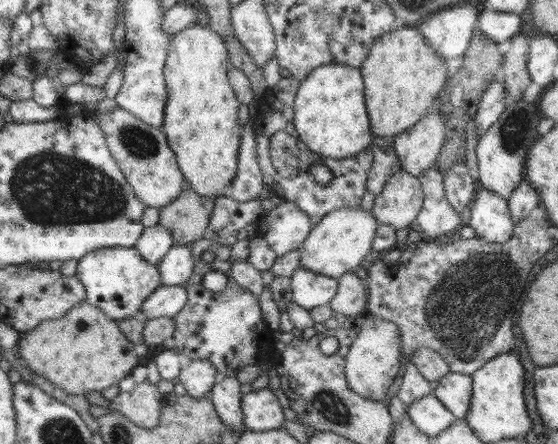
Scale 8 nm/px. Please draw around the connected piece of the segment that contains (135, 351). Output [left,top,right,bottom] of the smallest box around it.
[17,300,140,395]

